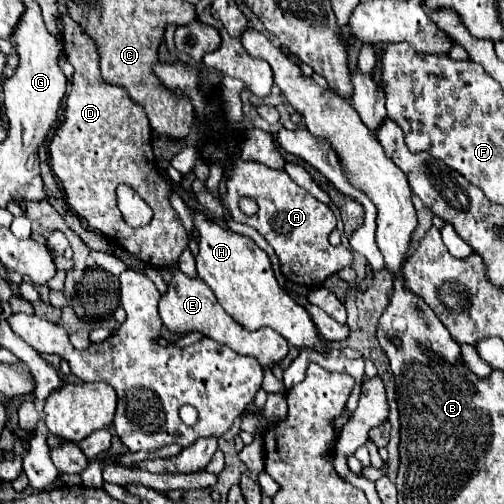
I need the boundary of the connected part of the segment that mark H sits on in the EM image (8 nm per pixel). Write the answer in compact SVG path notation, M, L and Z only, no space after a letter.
M191 210L191 216L199 232L199 254L195 256L197 276L207 282L225 312L247 330L259 330L263 326L269 326L297 348L327 352L319 334L315 332L315 324L311 324L311 316L307 316L307 310L293 302L289 294L277 284L269 256L251 238L221 228L203 212Z

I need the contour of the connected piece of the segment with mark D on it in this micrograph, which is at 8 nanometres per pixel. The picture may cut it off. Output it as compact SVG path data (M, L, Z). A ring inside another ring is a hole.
M65 20L63 46L75 74L73 88L65 100L63 124L49 142L49 164L61 182L69 208L91 228L109 236L115 244L145 264L153 268L177 264L181 252L187 248L187 232L177 212L169 206L171 186L155 170L147 114L137 102L131 100L125 88L109 84L101 78L99 48L73 20ZM121 182L129 184L151 206L151 224L143 228L131 228L125 224L115 204L115 188Z

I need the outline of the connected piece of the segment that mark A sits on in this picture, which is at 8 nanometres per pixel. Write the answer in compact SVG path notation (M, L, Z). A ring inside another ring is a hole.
M229 154L225 158L225 166L231 164L235 168L227 180L223 202L231 210L233 220L253 226L273 246L287 280L303 286L321 286L331 274L353 264L353 252L349 248L341 244L333 246L329 242L329 232L335 228L335 214L327 204L297 186L285 170L273 170L259 162L243 162L237 154ZM245 196L253 198L259 206L253 216L243 214L239 208L239 200Z

